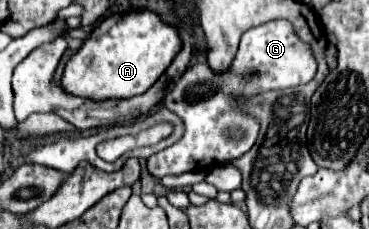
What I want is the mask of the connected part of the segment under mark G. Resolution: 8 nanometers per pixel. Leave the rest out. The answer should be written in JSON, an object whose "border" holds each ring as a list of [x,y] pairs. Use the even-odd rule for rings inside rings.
{"border":[[[275,20],[251,28],[243,34],[239,50],[229,66],[229,72],[217,74],[209,68],[207,62],[197,62],[185,70],[177,86],[163,98],[163,104],[173,110],[185,122],[185,134],[179,142],[165,148],[163,152],[153,154],[147,160],[147,168],[155,178],[183,172],[207,172],[213,166],[235,160],[243,156],[257,140],[259,124],[257,118],[235,110],[239,100],[251,100],[269,90],[285,90],[309,82],[315,76],[317,62],[311,54],[311,48],[297,40],[289,22]],[[239,126],[245,130],[243,140],[227,140],[223,136],[225,128]]]}

